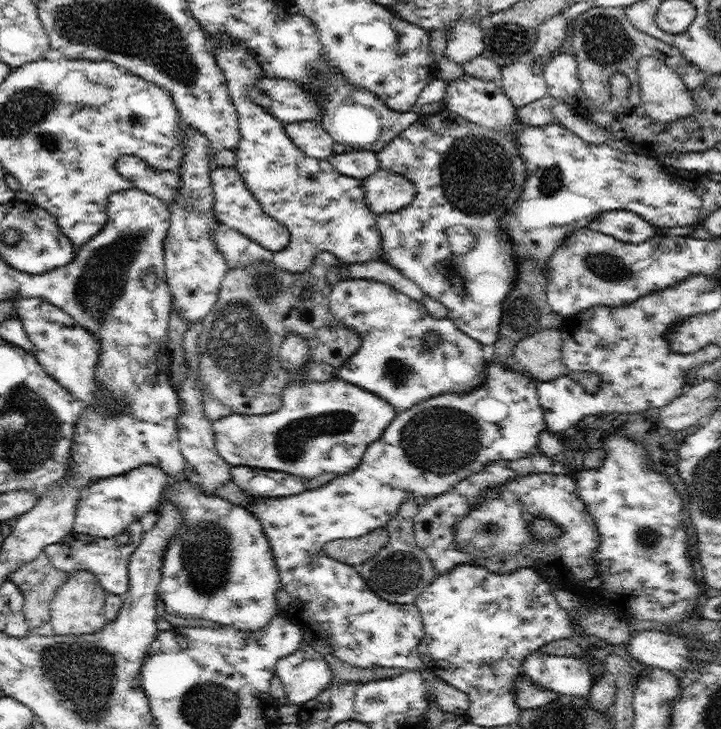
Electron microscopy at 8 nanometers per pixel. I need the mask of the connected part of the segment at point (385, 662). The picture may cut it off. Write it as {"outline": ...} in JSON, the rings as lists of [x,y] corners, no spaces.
{"outline":[[[499,362],[487,363],[487,375],[485,381],[480,386],[473,388],[472,390],[466,390],[465,392],[447,392],[446,394],[439,394],[438,396],[432,396],[415,404],[410,410],[398,410],[396,418],[384,429],[381,437],[376,439],[376,442],[372,442],[360,464],[350,473],[344,475],[337,475],[336,478],[328,482],[326,486],[320,486],[316,490],[306,490],[300,494],[292,494],[290,496],[282,497],[260,497],[251,496],[251,502],[247,504],[246,508],[255,514],[255,517],[261,522],[263,526],[263,534],[268,537],[270,546],[272,547],[277,569],[279,570],[279,577],[281,578],[282,588],[288,592],[291,596],[291,602],[287,610],[283,612],[285,617],[296,626],[300,627],[303,632],[303,641],[300,643],[298,650],[294,655],[289,655],[285,658],[280,658],[276,663],[276,669],[274,669],[275,676],[280,678],[282,685],[284,685],[284,691],[286,696],[289,697],[290,704],[296,704],[300,706],[301,703],[316,699],[320,692],[328,689],[330,683],[332,683],[332,672],[326,664],[324,656],[332,654],[336,658],[346,662],[346,664],[352,664],[356,668],[386,668],[391,672],[403,670],[403,671],[420,671],[425,669],[424,662],[420,658],[420,651],[417,647],[425,635],[423,618],[419,608],[415,604],[396,604],[388,602],[380,596],[376,596],[373,590],[366,584],[365,578],[359,573],[358,568],[352,565],[348,566],[348,563],[338,562],[338,560],[330,558],[324,550],[324,545],[328,541],[336,540],[348,540],[351,538],[363,537],[365,534],[371,532],[374,529],[384,528],[387,522],[397,513],[401,504],[409,498],[415,496],[422,496],[424,498],[439,497],[442,493],[446,494],[450,492],[460,481],[471,476],[471,474],[479,473],[487,464],[496,461],[514,461],[520,460],[520,458],[530,458],[530,456],[536,456],[536,454],[542,454],[542,451],[538,447],[538,435],[542,431],[548,430],[545,423],[544,413],[542,405],[539,403],[536,385],[538,382],[533,376],[523,370],[523,367],[502,366]]]}

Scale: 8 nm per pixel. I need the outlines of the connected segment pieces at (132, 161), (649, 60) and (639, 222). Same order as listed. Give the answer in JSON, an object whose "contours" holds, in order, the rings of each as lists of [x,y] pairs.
{"contours":[[[[124,154],[118,158],[116,170],[120,176],[132,182],[133,188],[142,190],[146,194],[153,194],[167,207],[178,201],[176,193],[180,191],[179,171],[152,168],[132,154]]],[[[644,57],[639,66],[639,91],[641,103],[644,105],[645,113],[656,122],[675,123],[680,119],[691,117],[697,109],[697,104],[692,98],[691,90],[681,80],[680,74],[670,69],[664,61],[654,57]]],[[[612,210],[596,216],[588,228],[616,240],[631,244],[641,244],[654,238],[658,231],[650,222],[628,210]]]]}

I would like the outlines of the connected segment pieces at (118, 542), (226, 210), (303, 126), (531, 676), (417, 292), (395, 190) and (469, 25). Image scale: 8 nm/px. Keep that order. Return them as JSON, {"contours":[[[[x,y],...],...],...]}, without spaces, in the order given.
{"contours":[[[[140,521],[133,522],[126,530],[112,538],[102,538],[72,530],[62,540],[48,545],[43,551],[58,570],[67,573],[89,570],[98,577],[100,584],[107,592],[124,596],[129,589],[129,558],[141,543],[144,535],[144,528]]],[[[213,166],[211,169],[211,182],[214,192],[214,213],[219,223],[235,228],[267,250],[280,251],[288,246],[290,242],[288,227],[274,221],[272,217],[264,212],[235,167]]],[[[320,120],[285,124],[290,140],[309,157],[328,159],[333,153],[333,138],[326,132]]],[[[540,650],[522,660],[521,675],[544,690],[562,695],[588,697],[593,686],[586,658],[559,658]]],[[[384,260],[354,263],[349,265],[349,269],[350,279],[367,278],[376,282],[383,282],[417,301],[421,301],[426,296],[425,292],[415,282],[406,278],[395,266]]],[[[380,167],[363,182],[366,203],[376,216],[408,207],[416,196],[416,187],[410,180],[387,168]]],[[[459,20],[447,33],[445,55],[456,64],[464,64],[484,52],[484,33],[475,20]]]]}

